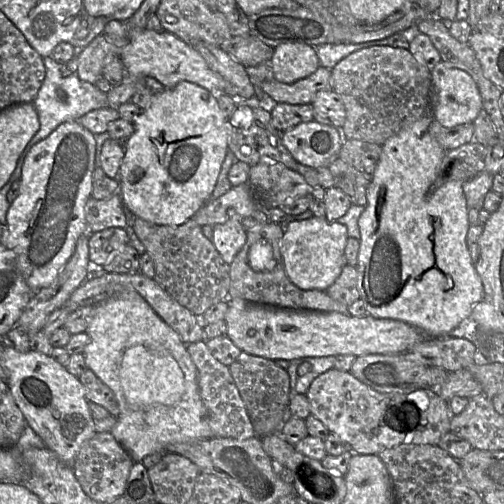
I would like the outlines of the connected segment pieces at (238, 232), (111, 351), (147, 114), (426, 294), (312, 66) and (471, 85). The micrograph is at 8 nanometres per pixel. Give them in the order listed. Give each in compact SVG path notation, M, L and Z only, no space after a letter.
M231 218L223 224L213 226L212 242L227 264L231 264L247 241L247 231L241 219Z
M131 290L123 291L119 295L96 303L86 332L88 334L88 342L83 352L86 365L112 390L119 403L120 413L111 432L119 443L129 452L135 462L141 462L143 458L151 454L164 454L169 452L168 447L173 443L184 442L191 439L213 438L212 431L208 425L207 412L199 392L198 371L187 351L186 344L182 341L180 335L154 311L150 304L139 293Z
M182 81L152 97L150 106L133 121L135 132L123 142L125 151L120 171L120 194L125 207L135 216L157 225L178 226L192 219L210 200L228 152L228 120L217 97L208 89Z
M403 129L381 145L381 149L380 159L367 189L367 204L358 221L360 249L355 267L360 298L363 299L368 314L374 318L406 322L429 338L450 336L463 320L470 317L474 305L484 297L483 284L467 246L467 232L471 224L468 220L468 205L462 188L463 181L449 178L448 173L447 175L441 173L441 162L446 151L428 131Z
M285 43L274 48L271 67L274 79L291 84L313 74L320 67L315 48L305 43Z
M441 61L431 70L431 107L434 121L451 128L473 124L483 105L474 79L453 64Z

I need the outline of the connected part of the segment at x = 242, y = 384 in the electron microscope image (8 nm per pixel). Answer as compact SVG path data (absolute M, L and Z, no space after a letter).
M242 351L230 365L229 371L244 401L256 436L265 436L277 429L289 417L291 396L290 377L287 369L274 360Z

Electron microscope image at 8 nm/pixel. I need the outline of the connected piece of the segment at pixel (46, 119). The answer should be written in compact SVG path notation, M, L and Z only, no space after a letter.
M51 56L44 57L43 62L46 68L45 79L33 100L38 113L40 128L27 145L24 153L27 153L33 145L48 137L60 124L68 121L78 121L92 110L109 107L107 94L98 89L95 84L81 80L77 72L73 72L68 77L63 77L61 65L66 64L58 63Z

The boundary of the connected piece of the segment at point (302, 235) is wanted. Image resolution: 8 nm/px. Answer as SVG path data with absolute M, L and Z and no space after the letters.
M313 216L287 224L281 242L281 254L291 282L303 290L327 291L347 265L344 252L348 238L345 225L323 217Z

